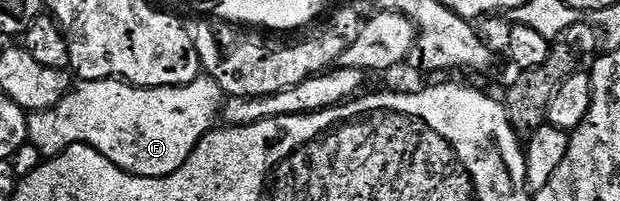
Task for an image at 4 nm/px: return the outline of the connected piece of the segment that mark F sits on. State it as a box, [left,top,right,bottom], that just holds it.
[28,77,226,179]

